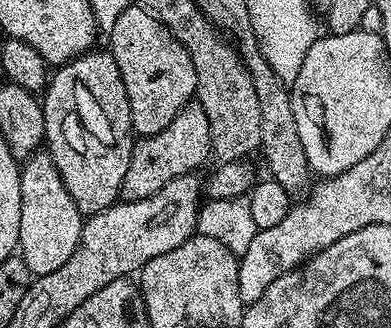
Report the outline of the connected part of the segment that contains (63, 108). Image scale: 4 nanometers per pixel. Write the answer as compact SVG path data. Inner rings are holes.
M94 48L56 67L49 85L43 91L43 116L45 117L44 145L63 184L83 216L98 214L121 198L123 176L127 176L127 164L131 164L131 152L135 135L131 124L131 112L127 100L127 88L123 88L123 76L115 56L108 49Z

